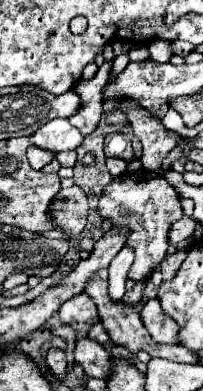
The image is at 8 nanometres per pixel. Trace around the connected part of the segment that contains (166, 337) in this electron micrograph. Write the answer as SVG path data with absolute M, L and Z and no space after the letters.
M151 298L145 302L143 310L141 310L141 320L143 326L149 330L151 338L155 342L163 342L163 344L175 344L175 334L177 334L177 324L163 314L161 304L157 298Z

